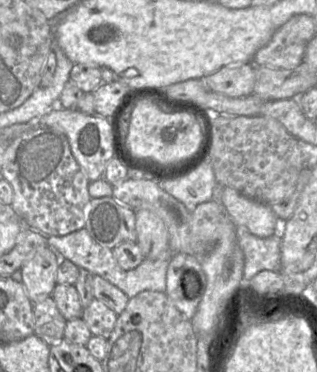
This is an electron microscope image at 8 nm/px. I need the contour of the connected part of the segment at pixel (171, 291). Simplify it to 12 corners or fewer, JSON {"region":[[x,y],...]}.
{"region":[[173,253],[165,294],[191,321],[206,288],[195,255]]}

